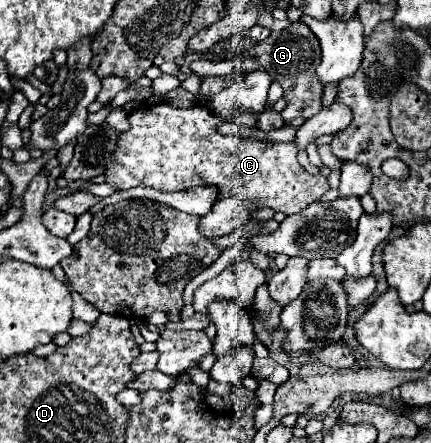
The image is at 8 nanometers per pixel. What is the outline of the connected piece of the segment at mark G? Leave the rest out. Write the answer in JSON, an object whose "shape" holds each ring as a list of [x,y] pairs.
{"shape":[[[295,22],[295,24],[291,24],[289,28],[285,28],[281,32],[271,32],[271,36],[267,40],[259,42],[257,46],[253,46],[245,54],[237,56],[235,62],[237,62],[237,72],[233,72],[233,74],[217,76],[217,78],[201,78],[199,94],[201,96],[219,94],[221,90],[229,88],[233,82],[245,78],[247,72],[265,70],[265,72],[269,72],[271,80],[279,82],[285,90],[287,108],[281,112],[285,124],[289,124],[291,120],[295,120],[299,116],[307,120],[323,108],[321,106],[323,84],[319,84],[319,78],[315,76],[315,68],[319,64],[319,40],[315,40],[315,34],[303,22]]]}

